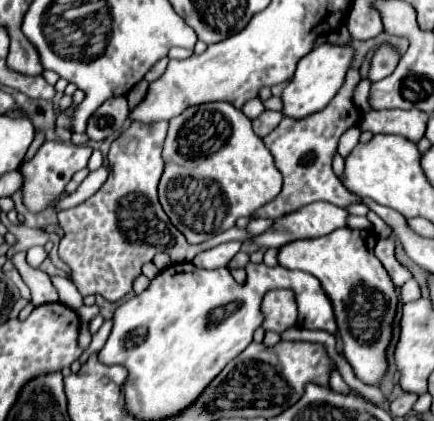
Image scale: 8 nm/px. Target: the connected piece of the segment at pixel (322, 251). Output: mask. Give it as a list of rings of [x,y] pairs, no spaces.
[[[339,228],[339,230],[333,230],[331,234],[315,238],[315,240],[297,240],[297,242],[285,244],[277,256],[281,266],[313,274],[321,282],[321,286],[323,286],[325,294],[329,296],[333,310],[335,310],[337,328],[339,328],[339,334],[343,340],[343,354],[349,360],[349,364],[353,366],[355,376],[363,384],[369,384],[369,386],[379,386],[387,374],[387,368],[389,368],[387,366],[387,348],[393,338],[393,324],[395,324],[397,300],[399,300],[399,292],[397,292],[395,284],[391,284],[387,270],[373,254],[375,242],[377,242],[377,236],[371,230]]]

